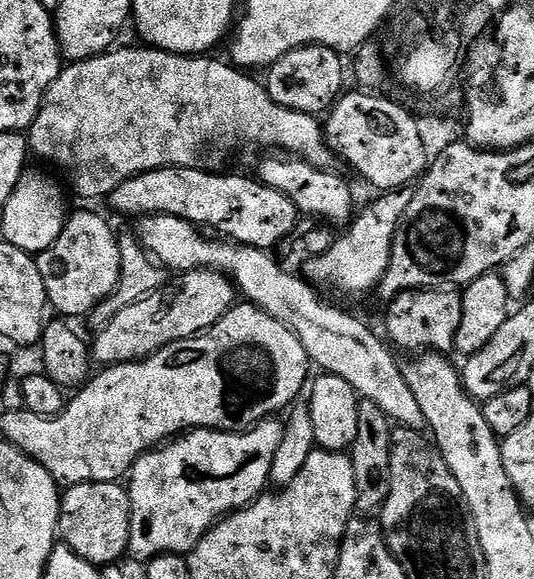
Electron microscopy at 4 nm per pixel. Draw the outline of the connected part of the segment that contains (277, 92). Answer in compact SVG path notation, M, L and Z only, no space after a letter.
M303 45L286 55L282 55L282 59L278 59L266 70L266 76L268 76L266 88L270 99L274 99L274 103L278 103L290 111L302 111L313 115L327 114L328 110L336 104L342 90L345 88L345 86L343 87L344 65L340 62L340 57L341 54L337 50L321 45Z

